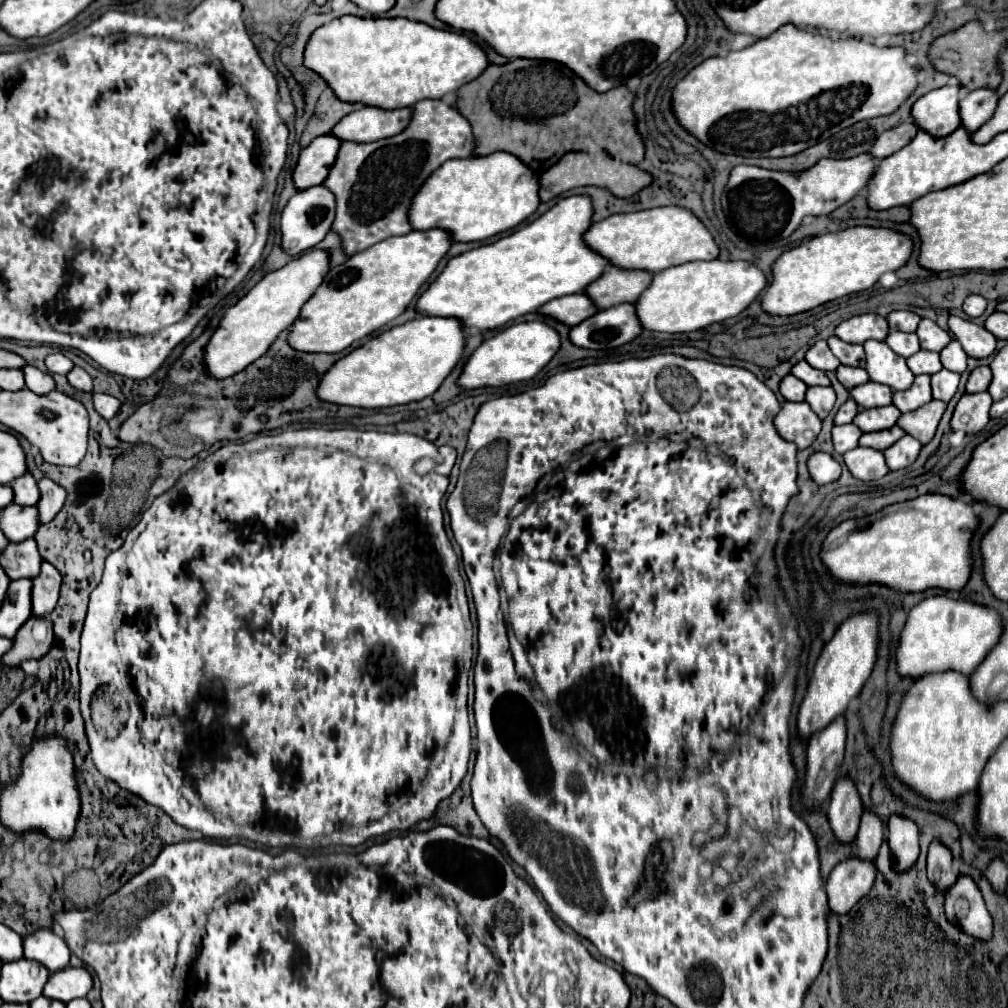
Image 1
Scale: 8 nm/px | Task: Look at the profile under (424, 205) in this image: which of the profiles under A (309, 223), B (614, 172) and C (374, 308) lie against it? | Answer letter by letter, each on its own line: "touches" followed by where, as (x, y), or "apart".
A: apart
B: touches (539, 188)
C: touches (438, 229)

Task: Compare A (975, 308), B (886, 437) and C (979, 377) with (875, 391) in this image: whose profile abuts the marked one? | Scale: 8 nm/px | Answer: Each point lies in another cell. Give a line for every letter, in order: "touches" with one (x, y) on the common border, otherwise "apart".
A: apart
B: apart
C: apart

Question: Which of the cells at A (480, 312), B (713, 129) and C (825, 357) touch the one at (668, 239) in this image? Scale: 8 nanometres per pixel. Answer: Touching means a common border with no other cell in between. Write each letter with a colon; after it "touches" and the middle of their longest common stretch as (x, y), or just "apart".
A: touches (592, 247)
B: apart
C: apart

